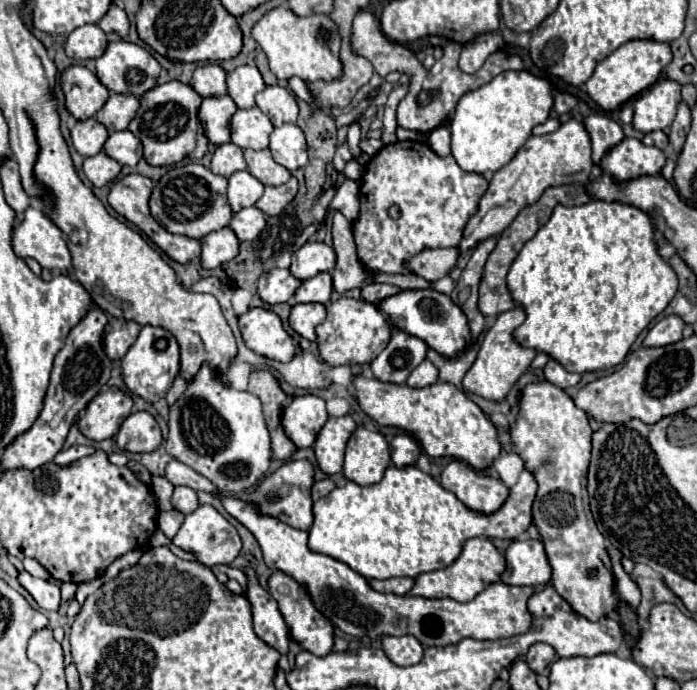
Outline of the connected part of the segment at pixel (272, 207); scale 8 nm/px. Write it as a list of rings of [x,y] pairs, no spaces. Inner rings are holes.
[[[291,177],[287,183],[279,187],[265,187],[263,197],[255,203],[257,209],[261,209],[265,215],[279,215],[287,203],[293,201],[297,193],[297,179]]]

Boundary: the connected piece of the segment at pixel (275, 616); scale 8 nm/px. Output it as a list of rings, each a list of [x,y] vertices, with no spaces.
[[[243,569],[247,579],[249,579],[249,589],[247,589],[247,599],[253,607],[253,625],[255,633],[273,649],[279,653],[287,653],[289,647],[289,629],[277,609],[275,599],[269,595],[267,589],[259,585],[255,579],[255,573],[251,569]]]

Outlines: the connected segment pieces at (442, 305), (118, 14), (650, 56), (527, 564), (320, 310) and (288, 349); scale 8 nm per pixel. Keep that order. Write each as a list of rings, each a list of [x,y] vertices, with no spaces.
[[[405,289],[399,295],[391,295],[383,299],[383,303],[375,303],[379,311],[383,311],[389,319],[389,323],[409,335],[415,335],[423,339],[433,351],[445,355],[445,357],[461,357],[467,349],[467,337],[469,327],[467,327],[467,317],[451,299],[435,289]]]
[[[113,3],[109,7],[109,11],[105,13],[105,17],[99,21],[99,27],[105,33],[117,33],[121,39],[125,39],[129,33],[129,19],[127,19],[125,11]]]
[[[629,41],[625,45],[621,45],[617,51],[613,51],[611,55],[607,55],[603,61],[597,63],[593,75],[589,77],[589,81],[585,83],[585,89],[589,93],[589,97],[605,111],[617,111],[623,103],[627,103],[631,97],[639,95],[641,91],[645,91],[647,87],[651,87],[661,69],[671,61],[671,49],[667,43],[659,43],[659,41]]]
[[[525,539],[525,541],[513,541],[505,551],[507,569],[501,575],[501,581],[507,585],[529,585],[529,587],[543,587],[551,579],[551,565],[545,553],[545,547],[541,541]]]
[[[305,303],[305,305],[295,305],[291,309],[291,317],[289,317],[289,323],[291,327],[305,339],[309,341],[315,341],[317,335],[315,335],[315,327],[319,323],[323,323],[327,311],[325,311],[325,305],[321,303]]]
[[[249,309],[239,317],[239,327],[245,345],[267,359],[287,363],[295,357],[297,345],[293,337],[283,329],[277,313],[267,309]]]

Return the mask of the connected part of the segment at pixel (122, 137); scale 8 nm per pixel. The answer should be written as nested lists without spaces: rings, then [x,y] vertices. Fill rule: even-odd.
[[[117,131],[117,133],[111,133],[103,151],[115,159],[117,163],[121,165],[129,165],[129,167],[135,167],[139,163],[139,159],[143,157],[143,147],[139,143],[139,139],[131,133],[131,131]]]

